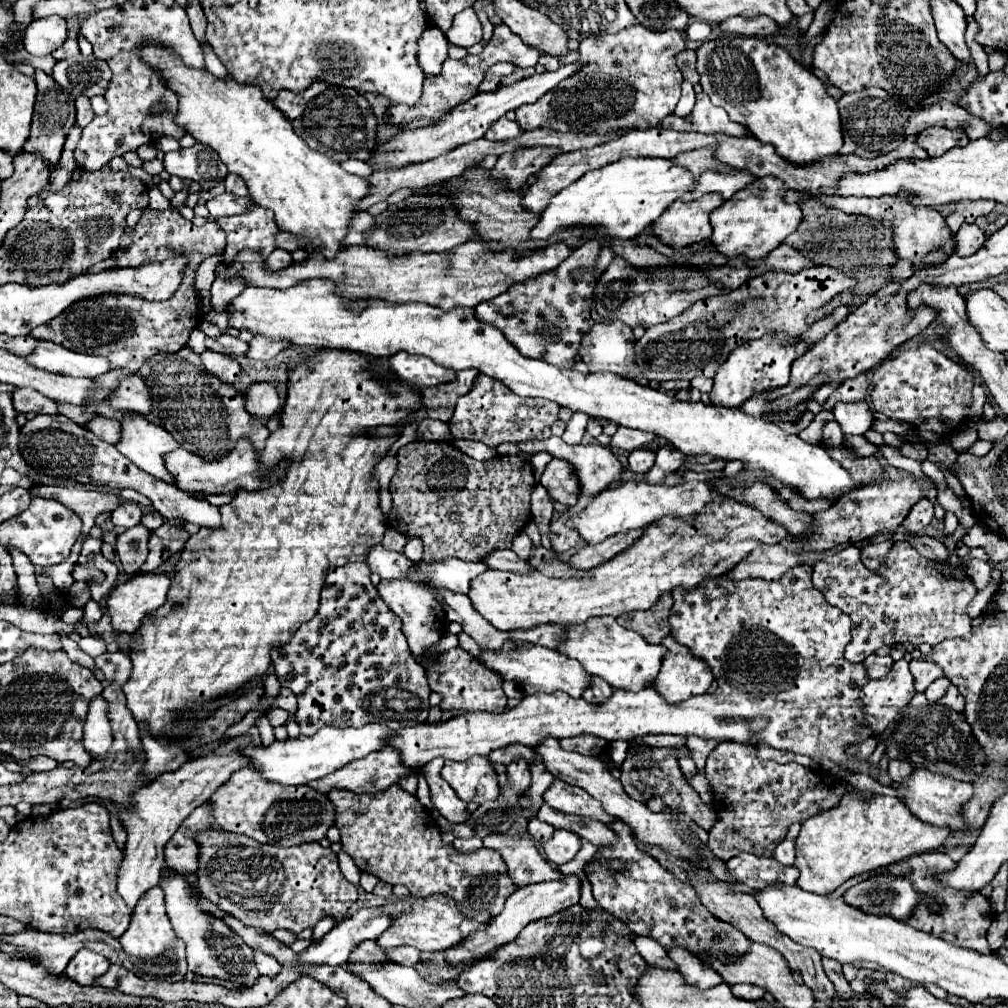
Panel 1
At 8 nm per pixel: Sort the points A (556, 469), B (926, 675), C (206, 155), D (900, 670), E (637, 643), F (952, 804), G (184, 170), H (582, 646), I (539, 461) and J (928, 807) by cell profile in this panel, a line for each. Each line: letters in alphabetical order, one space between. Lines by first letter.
A
B
C G
D
E H
F J
I

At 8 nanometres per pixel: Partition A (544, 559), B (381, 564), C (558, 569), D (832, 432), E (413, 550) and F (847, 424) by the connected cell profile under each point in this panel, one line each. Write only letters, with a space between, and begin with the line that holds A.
A C
B
D
E
F

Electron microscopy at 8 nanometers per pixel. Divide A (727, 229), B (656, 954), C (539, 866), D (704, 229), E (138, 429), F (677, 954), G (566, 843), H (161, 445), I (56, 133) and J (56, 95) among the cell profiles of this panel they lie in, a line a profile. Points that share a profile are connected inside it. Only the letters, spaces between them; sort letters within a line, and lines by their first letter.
A
B
C
D
E H
F
G
I J

